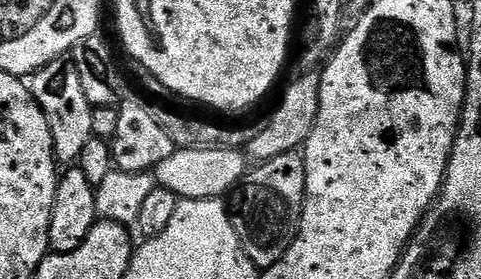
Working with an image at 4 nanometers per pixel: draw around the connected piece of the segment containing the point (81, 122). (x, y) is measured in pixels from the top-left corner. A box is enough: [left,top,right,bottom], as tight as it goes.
[28,56,96,164]

